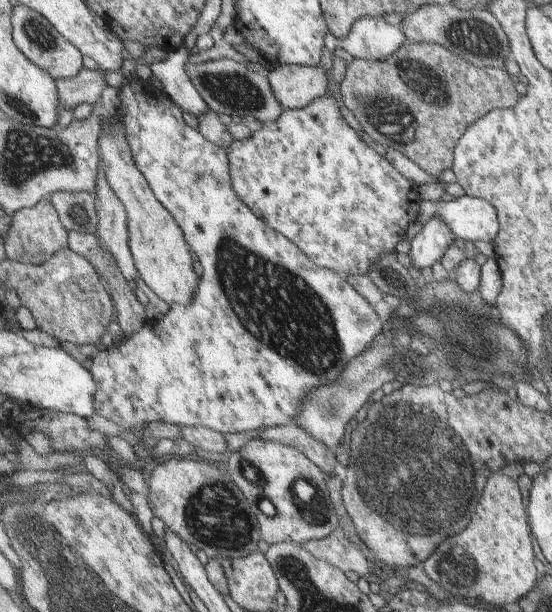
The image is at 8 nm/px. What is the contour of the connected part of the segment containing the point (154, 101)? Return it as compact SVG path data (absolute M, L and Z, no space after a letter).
M131 80L131 82L125 84L125 81L118 91L118 96L120 98L119 107L117 108L116 115L119 119L120 124L122 125L122 133L124 134L124 138L126 139L126 145L130 147L130 155L133 158L135 166L138 167L138 171L143 175L143 178L146 179L146 183L150 187L152 191L154 191L155 198L158 199L160 203L174 217L174 221L178 223L180 227L182 227L183 234L186 235L186 241L190 244L191 250L195 253L195 258L199 259L199 264L201 265L202 272L200 276L199 286L196 289L196 293L194 294L194 298L192 302L186 307L182 307L181 305L169 305L168 313L166 313L160 319L152 319L146 320L142 327L134 332L132 335L129 335L125 338L125 342L119 342L117 346L105 347L104 350L97 351L91 359L90 369L92 377L96 380L96 394L95 394L95 408L96 414L99 416L103 416L107 420L111 420L123 430L128 430L132 432L134 435L139 436L144 432L146 425L148 423L152 423L153 421L162 422L162 423L171 423L172 425L178 425L181 427L205 427L211 428L211 430L220 432L225 434L225 432L238 433L238 432L247 432L247 430L259 430L265 429L267 427L280 427L289 424L294 424L293 420L300 414L302 410L302 401L306 398L308 393L311 393L314 389L318 387L323 387L324 385L329 385L333 383L342 372L344 367L351 362L352 359L357 357L358 355L363 354L365 348L371 348L371 342L375 340L375 336L381 332L381 328L383 328L383 324L381 324L381 320L379 320L379 316L373 312L373 308L365 302L365 299L355 292L355 289L345 280L345 278L335 271L327 270L326 268L319 267L316 263L311 262L311 259L308 259L306 255L302 253L290 241L290 239L285 238L282 234L275 232L271 227L268 227L265 223L261 222L258 217L249 209L249 207L234 193L233 184L230 182L230 176L227 176L227 159L225 158L225 152L223 152L222 147L218 147L214 143L210 143L206 138L203 138L201 134L197 134L195 129L189 128L187 124L183 124L183 114L181 114L181 109L175 106L174 102L171 102L166 94L161 92L161 89L155 88L153 85L149 85L147 82L141 82L136 80Z

